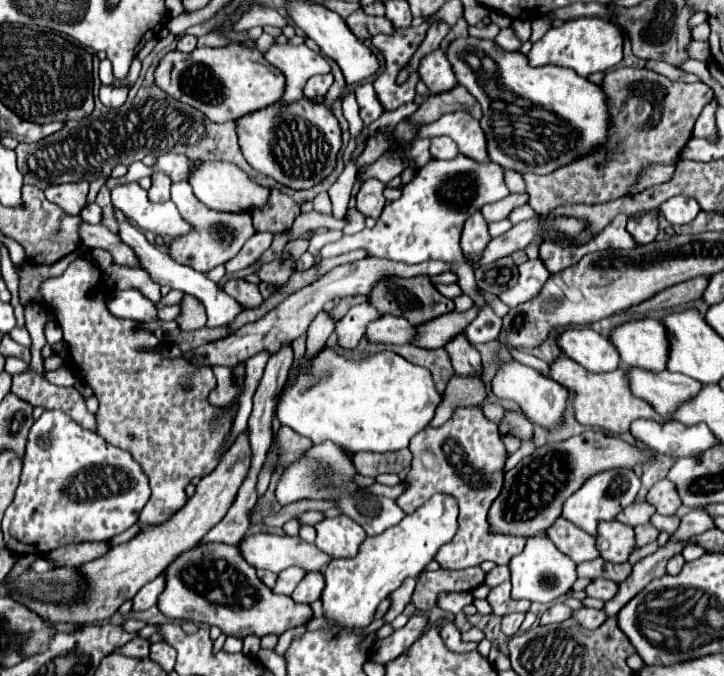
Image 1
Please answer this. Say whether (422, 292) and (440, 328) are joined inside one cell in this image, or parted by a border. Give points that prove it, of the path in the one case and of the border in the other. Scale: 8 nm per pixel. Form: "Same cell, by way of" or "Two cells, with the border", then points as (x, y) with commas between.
Two cells, with the border (417, 326), (432, 322), (433, 319), (441, 318), (441, 315), (449, 314), (455, 310)

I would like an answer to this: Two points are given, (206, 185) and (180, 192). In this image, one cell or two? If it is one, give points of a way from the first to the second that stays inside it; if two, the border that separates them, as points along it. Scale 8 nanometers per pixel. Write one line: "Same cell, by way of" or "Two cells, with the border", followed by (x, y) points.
Two cells, with the border (189, 182), (195, 197), (209, 207), (210, 210), (225, 212), (226, 214), (252, 214)

